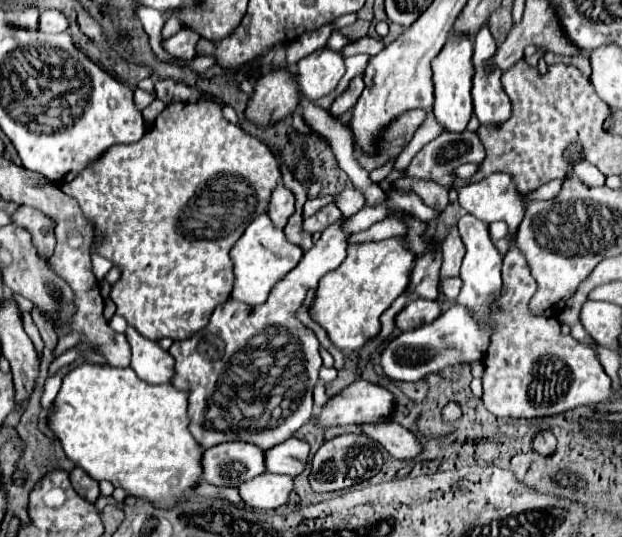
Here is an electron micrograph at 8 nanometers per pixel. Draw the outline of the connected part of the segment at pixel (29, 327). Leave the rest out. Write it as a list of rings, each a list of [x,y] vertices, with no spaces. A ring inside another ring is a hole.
[[[21,312],[21,316],[22,316],[22,320],[23,320],[24,330],[28,334],[28,336],[30,337],[32,342],[34,343],[35,348],[38,352],[38,356],[39,356],[40,360],[42,360],[42,358],[43,358],[42,350],[44,348],[44,342],[41,338],[38,328],[36,327],[35,323],[32,319],[31,313]]]

